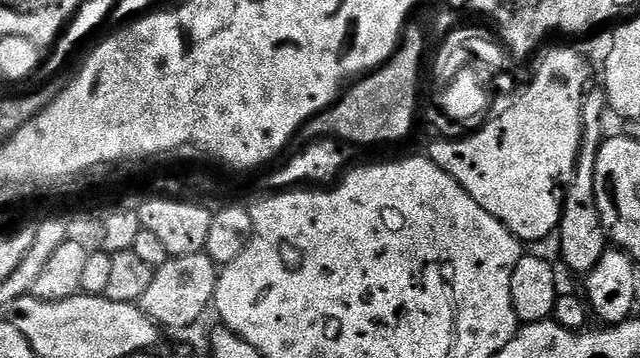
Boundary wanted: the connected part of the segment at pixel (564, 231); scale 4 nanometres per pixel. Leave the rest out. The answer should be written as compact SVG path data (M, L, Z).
M587 90L586 100L582 103L582 140L574 173L564 187L562 216L556 232L562 259L566 262L567 269L575 271L578 277L585 277L592 269L596 269L596 261L600 261L600 257L608 249L608 236L600 221L600 209L596 205L596 157L604 142L602 118L605 115L608 115L605 90Z

